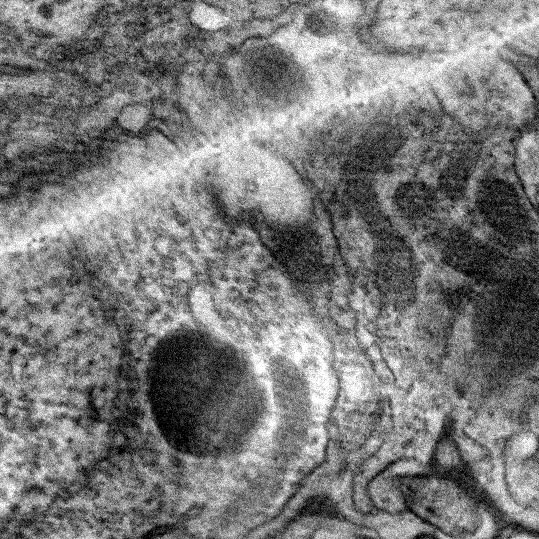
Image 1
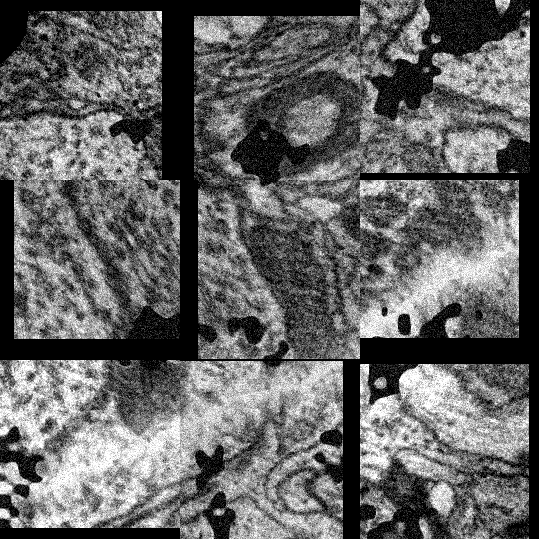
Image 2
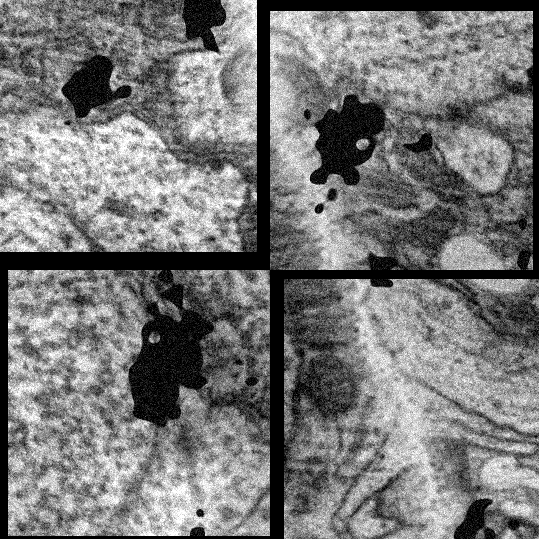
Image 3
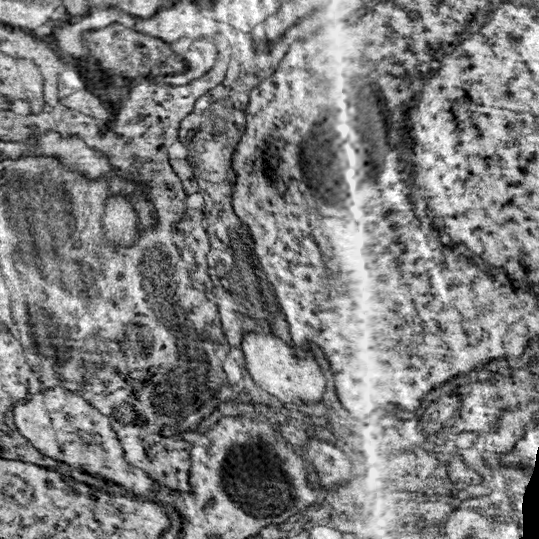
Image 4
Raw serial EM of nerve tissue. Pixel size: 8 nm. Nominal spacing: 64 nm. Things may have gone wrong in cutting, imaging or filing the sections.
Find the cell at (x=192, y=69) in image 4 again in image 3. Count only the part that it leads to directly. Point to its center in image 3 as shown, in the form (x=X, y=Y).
(x=364, y=526)

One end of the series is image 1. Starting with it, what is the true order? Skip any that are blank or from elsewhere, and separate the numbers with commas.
1, 4, 2, 3

